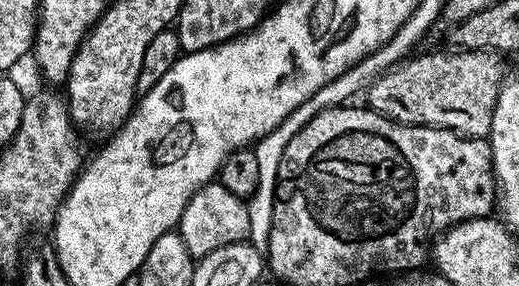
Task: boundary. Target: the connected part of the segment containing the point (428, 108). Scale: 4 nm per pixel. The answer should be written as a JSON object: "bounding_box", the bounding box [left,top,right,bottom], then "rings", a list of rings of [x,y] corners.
{"bounding_box":[367,50,503,137],"rings":[[[448,50],[437,51],[434,55],[421,55],[418,59],[409,57],[383,72],[367,90],[368,106],[397,123],[408,123],[415,127],[442,127],[466,137],[488,136],[497,94],[503,82],[502,56],[492,51]]]}

